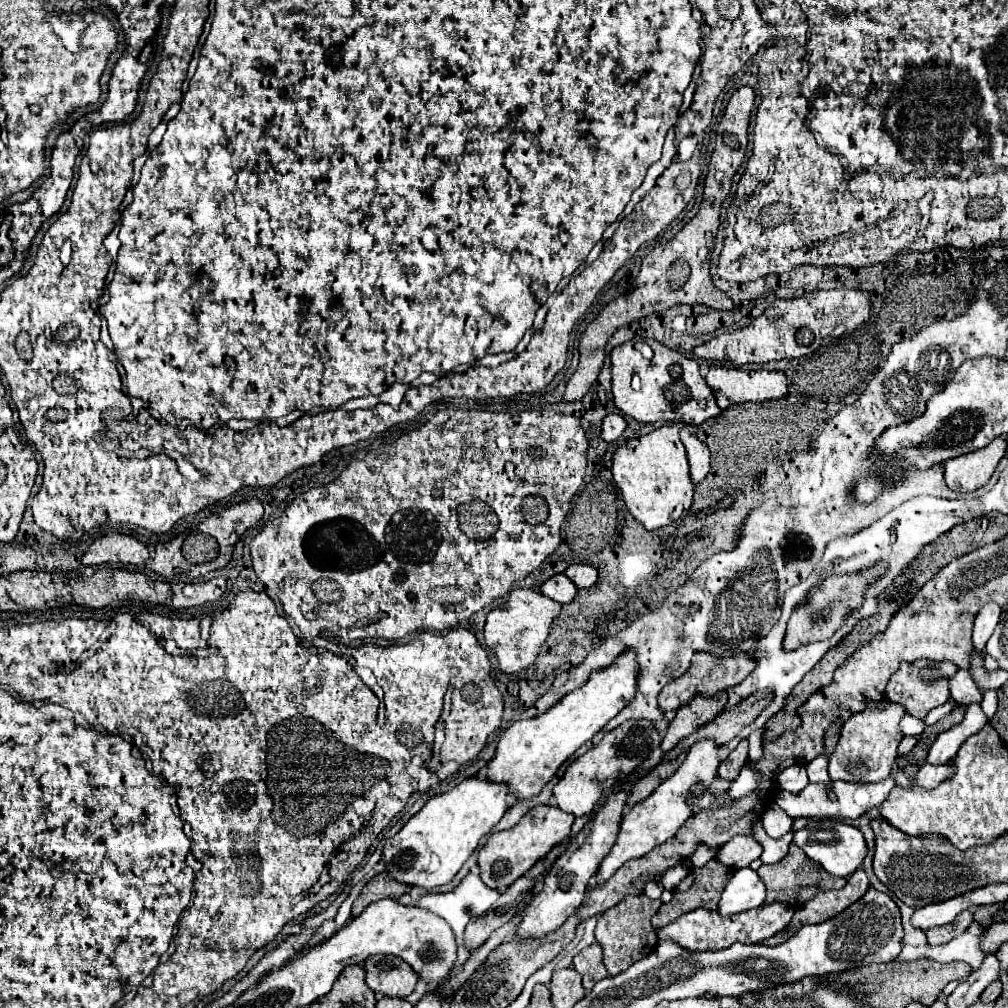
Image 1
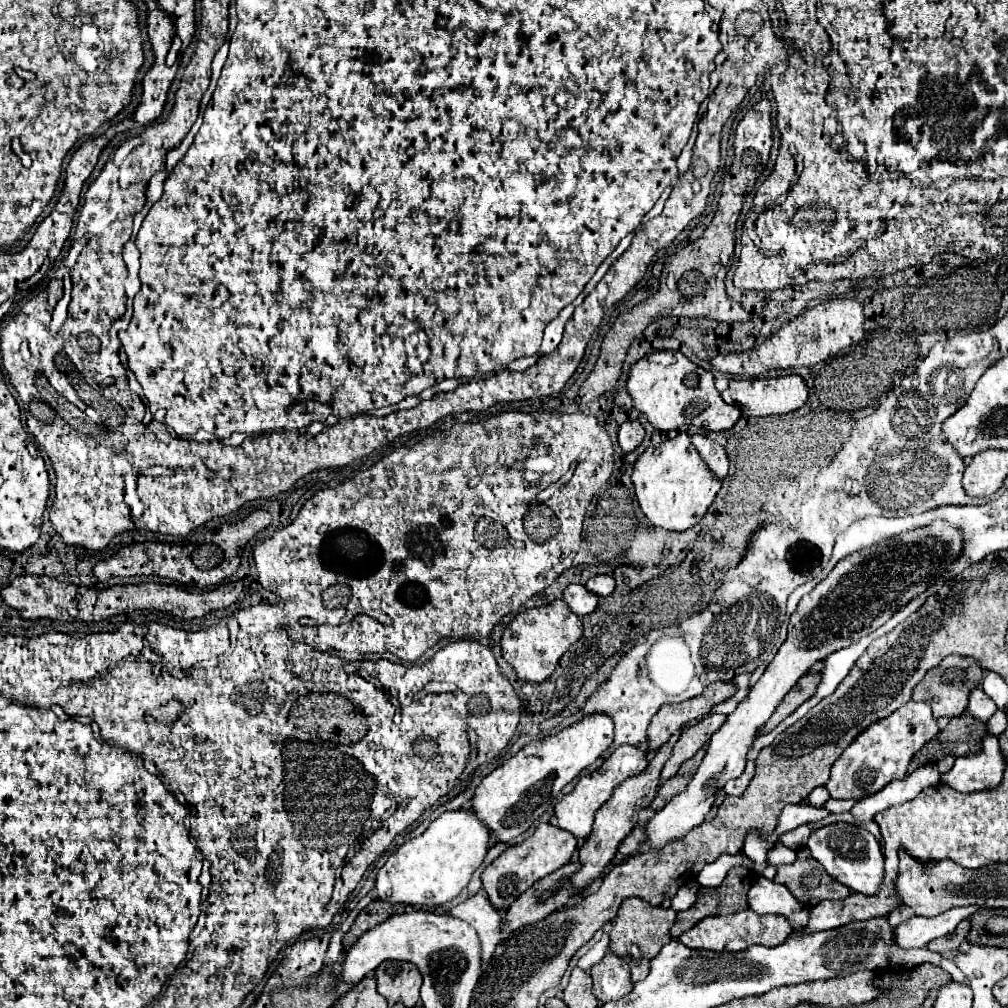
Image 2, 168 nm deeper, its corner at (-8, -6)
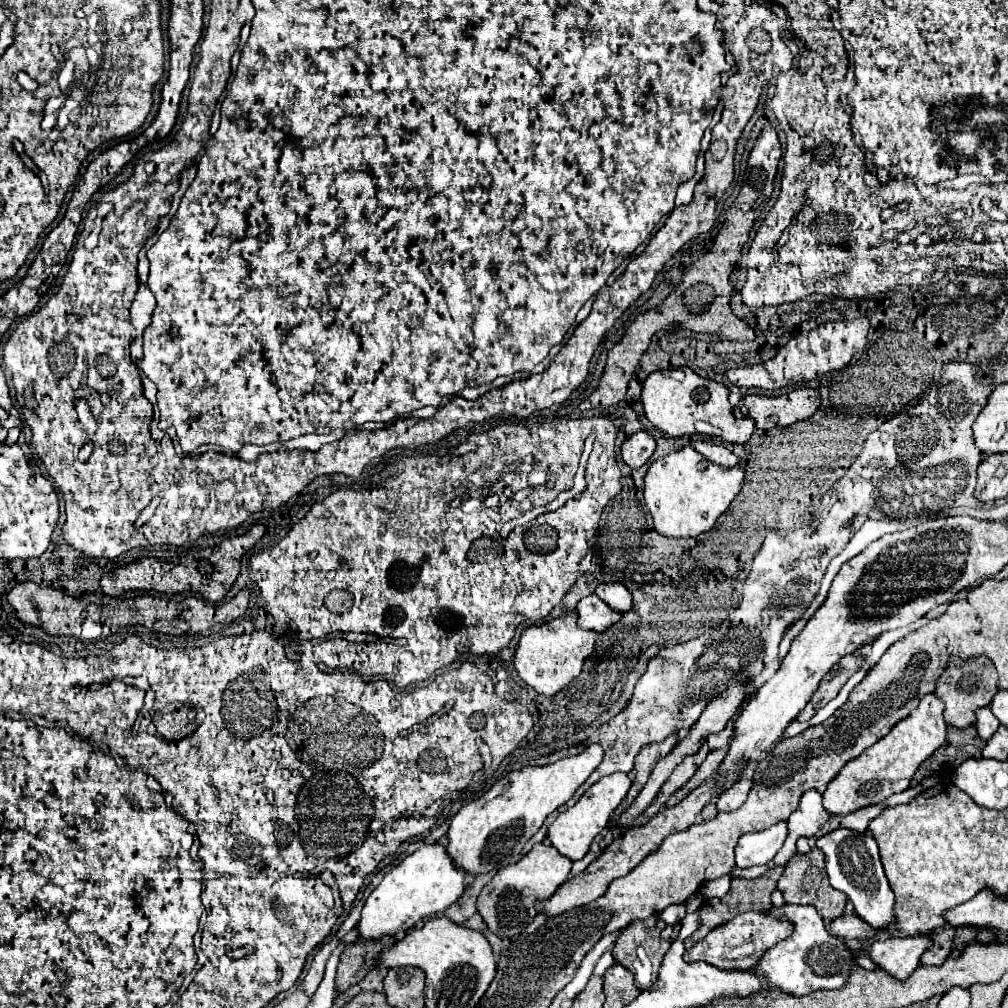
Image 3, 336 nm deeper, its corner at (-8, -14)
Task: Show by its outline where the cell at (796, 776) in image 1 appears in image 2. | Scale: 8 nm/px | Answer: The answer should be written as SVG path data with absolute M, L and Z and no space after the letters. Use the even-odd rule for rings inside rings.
M828 800L826 802L826 810L830 812L848 812L852 806L856 804L856 800Z

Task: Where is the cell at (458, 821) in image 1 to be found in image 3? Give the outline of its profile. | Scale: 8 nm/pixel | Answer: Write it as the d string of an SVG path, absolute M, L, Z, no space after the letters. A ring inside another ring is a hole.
M426 844L406 856L396 868L384 874L382 882L368 896L358 922L360 938L380 938L384 934L400 936L432 912L444 912L464 894L466 870L456 866L444 844Z

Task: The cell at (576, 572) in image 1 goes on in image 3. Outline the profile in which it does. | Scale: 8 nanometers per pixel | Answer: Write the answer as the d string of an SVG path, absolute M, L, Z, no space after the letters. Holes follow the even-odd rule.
M620 582L600 584L600 586L596 586L594 594L596 594L600 600L604 600L610 608L614 608L614 610L618 610L618 612L626 612L626 610L630 610L630 606L632 606L632 598L630 598L628 590L624 588L624 584L620 584Z

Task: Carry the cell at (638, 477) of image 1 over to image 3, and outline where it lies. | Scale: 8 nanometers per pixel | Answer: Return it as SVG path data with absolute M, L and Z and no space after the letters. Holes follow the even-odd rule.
M684 446L650 464L644 476L644 500L658 534L668 538L698 536L714 526L716 518L728 508L730 498L738 494L744 480L742 466L722 468L706 462L692 446Z

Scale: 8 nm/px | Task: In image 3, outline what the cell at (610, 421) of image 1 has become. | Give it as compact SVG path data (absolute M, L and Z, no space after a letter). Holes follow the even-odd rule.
M634 432L620 446L622 458L630 468L640 468L652 456L654 448L656 448L656 442L648 432Z

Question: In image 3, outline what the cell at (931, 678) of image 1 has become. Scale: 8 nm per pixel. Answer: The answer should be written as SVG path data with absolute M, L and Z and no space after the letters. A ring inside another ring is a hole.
M974 656L970 660L950 662L948 668L938 678L936 690L934 690L934 694L946 704L946 708L944 708L946 724L958 726L958 728L966 728L966 726L974 724L974 720L976 720L974 710L990 704L990 700L996 692L996 680L998 680L996 668L986 656Z

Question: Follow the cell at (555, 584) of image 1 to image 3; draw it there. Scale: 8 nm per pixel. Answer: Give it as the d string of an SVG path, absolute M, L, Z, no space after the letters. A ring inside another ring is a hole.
M594 594L582 598L576 606L576 612L578 612L578 626L594 632L602 632L620 620L620 612L614 612Z

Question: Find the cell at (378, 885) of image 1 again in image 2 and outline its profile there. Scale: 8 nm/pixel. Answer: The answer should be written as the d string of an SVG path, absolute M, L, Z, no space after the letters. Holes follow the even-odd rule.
M380 900L370 902L370 904L358 914L358 918L356 918L354 924L352 924L352 928L346 932L346 936L344 936L344 940L342 940L344 950L348 952L348 948L352 948L352 944L354 944L364 932L368 932L370 928L382 924L384 920L388 920L388 918L394 916L394 914L406 912L406 908L408 908L408 906L388 904L388 902L380 902Z

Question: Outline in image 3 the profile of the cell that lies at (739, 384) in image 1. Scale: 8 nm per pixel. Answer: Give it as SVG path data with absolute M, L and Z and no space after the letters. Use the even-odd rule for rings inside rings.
M798 388L782 396L748 394L734 408L736 418L752 418L756 428L770 430L774 426L790 426L798 420L810 418L820 406L814 388Z

